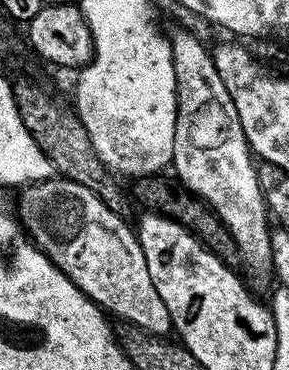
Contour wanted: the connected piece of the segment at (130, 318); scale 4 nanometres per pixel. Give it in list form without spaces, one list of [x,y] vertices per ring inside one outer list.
[[[62,176],[48,178],[45,182],[33,182],[22,187],[19,198],[19,210],[17,206],[17,214],[21,219],[22,225],[28,235],[33,239],[39,249],[46,252],[52,264],[59,269],[65,276],[69,276],[69,280],[73,280],[73,284],[77,284],[77,288],[81,288],[81,292],[85,292],[85,296],[89,296],[99,306],[100,310],[106,312],[108,315],[117,317],[122,323],[128,326],[136,326],[141,328],[147,334],[157,334],[160,336],[167,336],[172,333],[173,327],[171,325],[171,317],[169,316],[169,308],[165,308],[165,300],[161,300],[161,296],[157,296],[157,288],[153,288],[153,280],[149,280],[149,268],[145,268],[145,256],[141,252],[141,244],[137,237],[136,231],[131,230],[122,222],[120,215],[116,211],[110,210],[96,194],[89,188],[85,188],[81,184],[77,184],[73,180]]]

